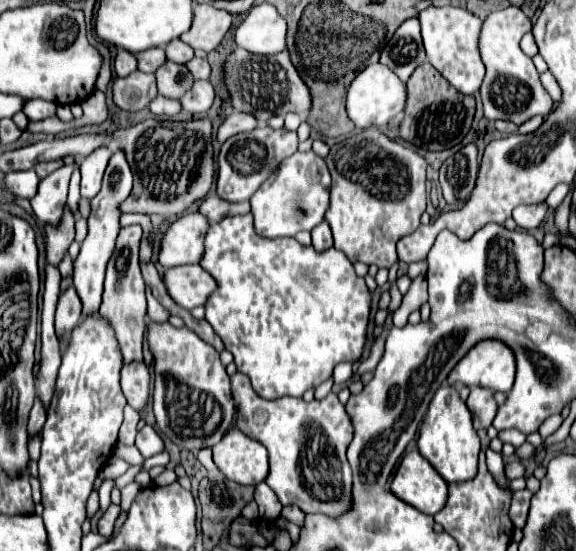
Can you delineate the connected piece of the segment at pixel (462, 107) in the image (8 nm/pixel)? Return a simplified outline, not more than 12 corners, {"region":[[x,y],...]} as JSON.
{"region":[[420,64],[406,82],[400,138],[424,150],[456,146],[474,96]]}

